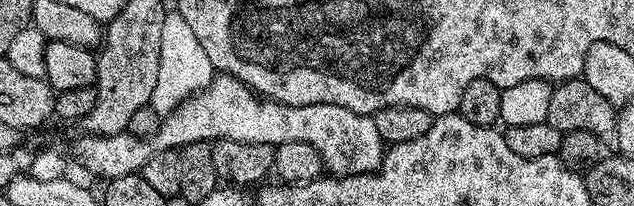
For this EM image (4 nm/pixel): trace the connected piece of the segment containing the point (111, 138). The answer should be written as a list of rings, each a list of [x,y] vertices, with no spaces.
[[[218,73],[203,90],[199,90],[164,117],[150,138],[135,135],[86,133],[73,146],[77,162],[89,174],[100,180],[127,176],[140,171],[142,166],[164,150],[175,150],[188,142],[212,143],[218,138],[239,140],[264,146],[278,146],[291,140],[303,140],[315,148],[326,171],[333,176],[371,174],[381,167],[386,142],[375,128],[375,120],[368,114],[356,114],[333,104],[311,106],[283,106],[253,93],[249,87],[229,74]]]

